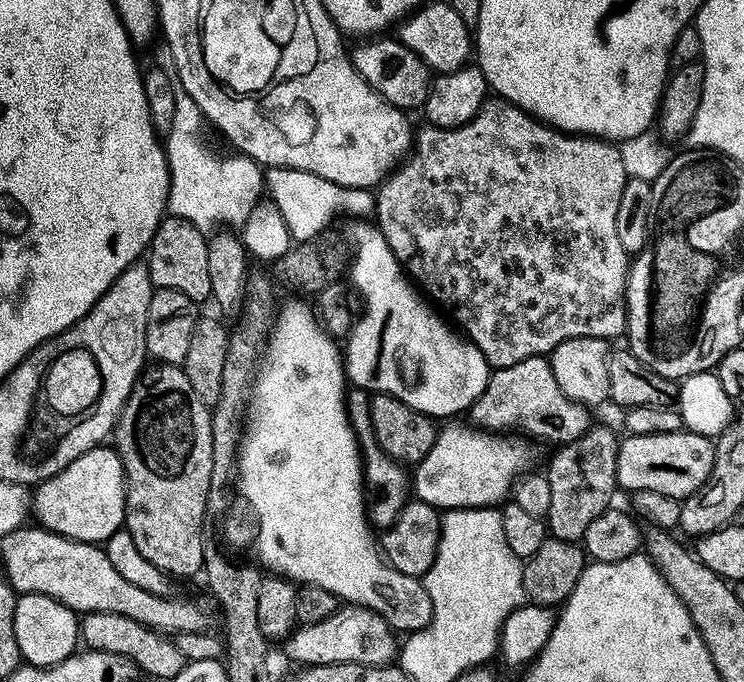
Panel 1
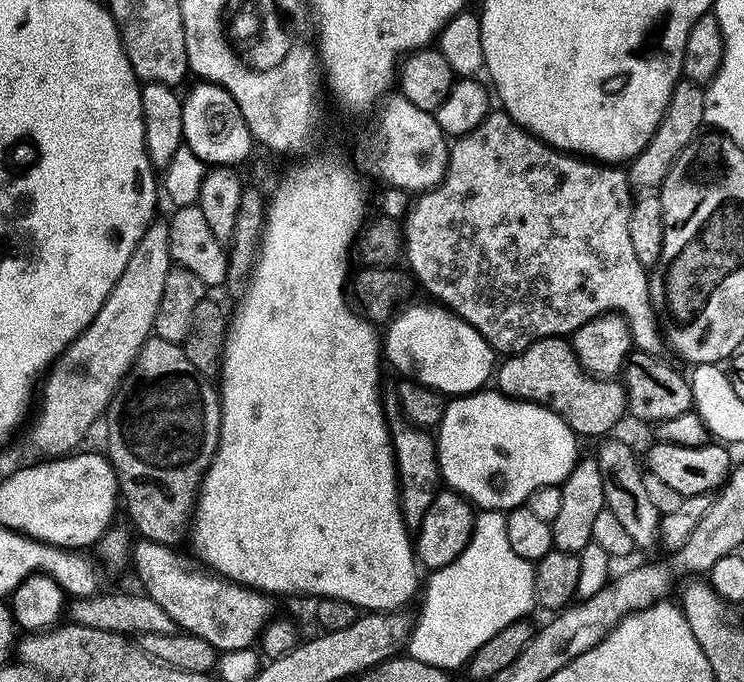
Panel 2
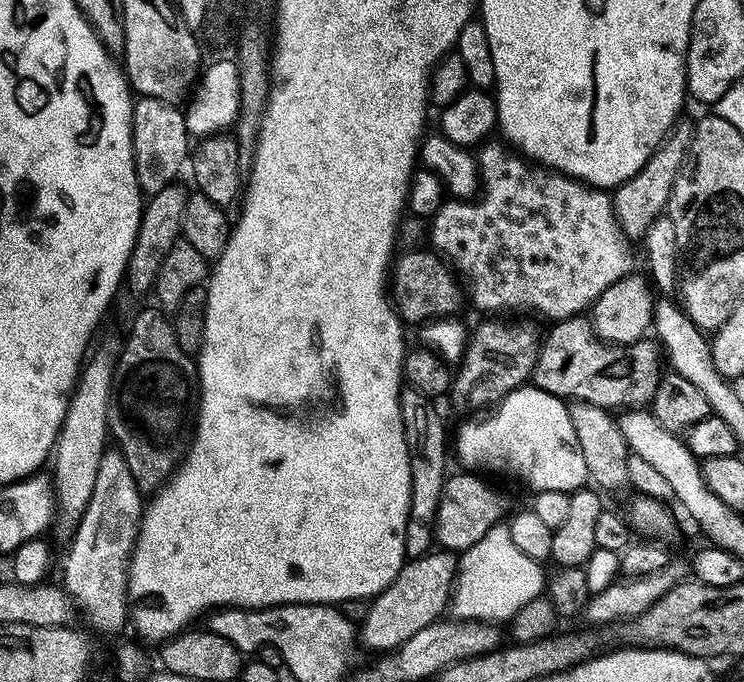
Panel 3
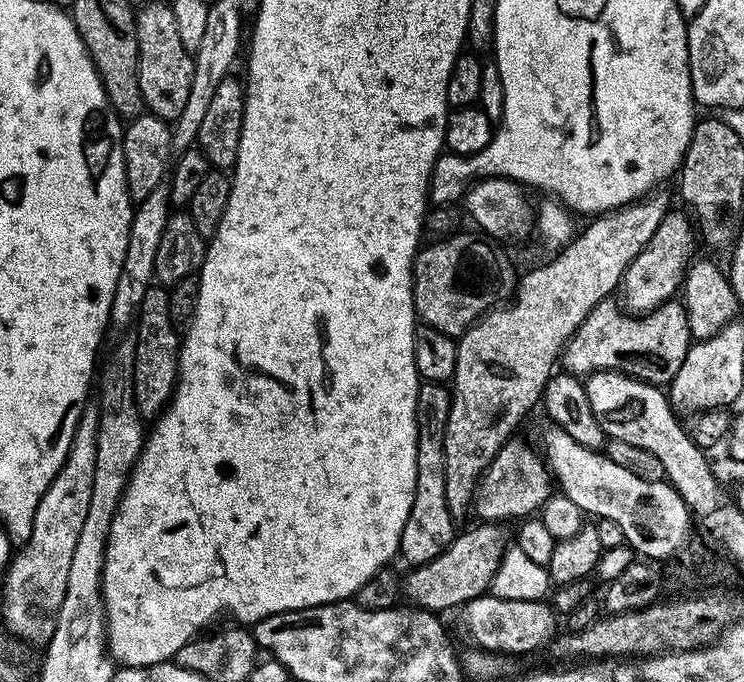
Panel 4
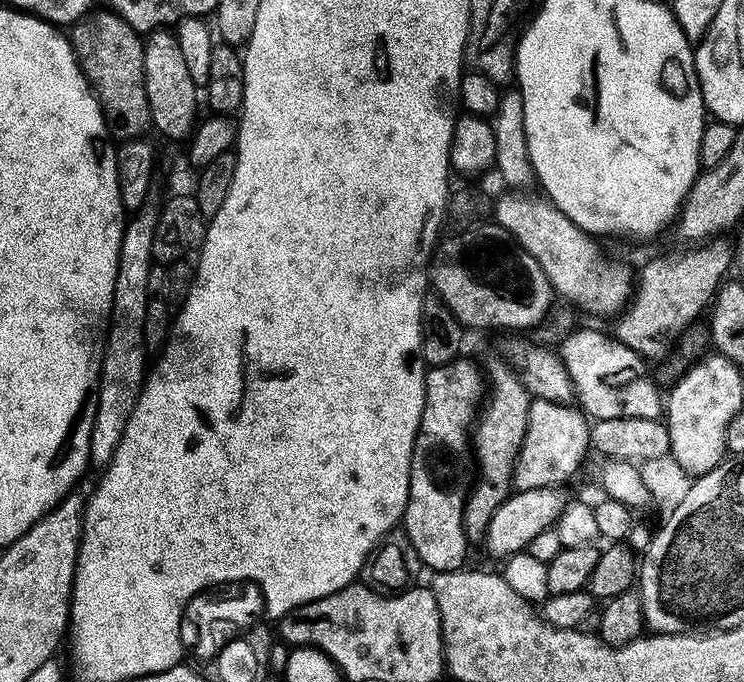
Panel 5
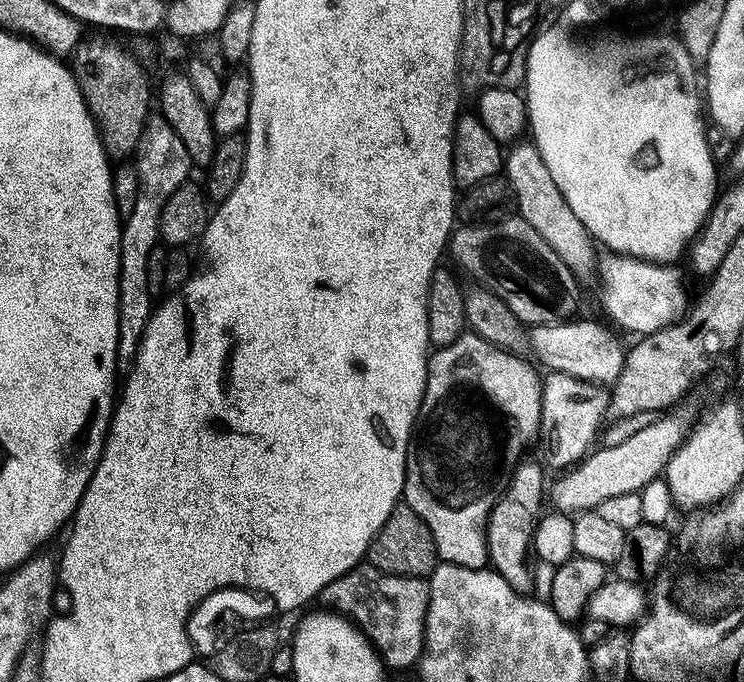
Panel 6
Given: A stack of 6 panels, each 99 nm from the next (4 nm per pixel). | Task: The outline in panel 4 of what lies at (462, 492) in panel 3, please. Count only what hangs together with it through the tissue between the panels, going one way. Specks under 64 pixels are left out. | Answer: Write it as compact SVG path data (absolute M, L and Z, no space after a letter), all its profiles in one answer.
M513 438L503 444L498 454L490 462L488 471L480 478L474 489L474 512L480 515L484 522L505 522L531 517L539 513L540 508L553 495L554 480L550 475L547 463L528 444L523 444L519 438Z

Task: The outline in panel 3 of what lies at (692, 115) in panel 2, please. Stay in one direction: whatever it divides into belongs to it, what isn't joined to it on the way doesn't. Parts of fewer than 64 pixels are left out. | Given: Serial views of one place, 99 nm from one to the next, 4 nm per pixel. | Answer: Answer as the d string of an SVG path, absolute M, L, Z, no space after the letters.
M686 122L677 123L671 133L665 136L656 153L619 188L611 193L612 209L616 212L616 220L620 223L620 230L629 241L639 241L647 234L647 230L655 220L665 215L668 207L668 199L674 186L674 178L678 178L678 170L684 161L684 155L688 153L690 138L692 137L692 124Z

